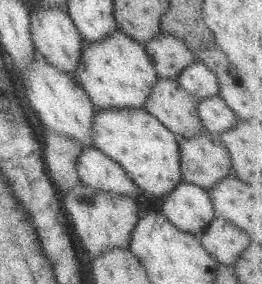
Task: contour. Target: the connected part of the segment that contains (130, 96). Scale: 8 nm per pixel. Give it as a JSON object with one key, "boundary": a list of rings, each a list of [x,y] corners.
{"boundary":[[[116,30],[96,43],[84,43],[75,78],[96,109],[143,108],[158,77],[143,44]]]}

